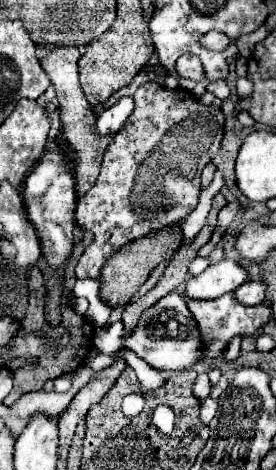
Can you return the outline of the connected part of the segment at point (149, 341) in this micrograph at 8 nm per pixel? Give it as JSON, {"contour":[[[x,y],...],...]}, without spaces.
{"contour":[[[176,291],[168,293],[168,297],[162,297],[150,309],[146,309],[144,315],[140,315],[136,329],[130,335],[124,333],[122,321],[116,321],[108,329],[96,329],[92,343],[100,353],[118,353],[122,349],[130,349],[142,361],[146,361],[150,367],[164,369],[164,371],[172,371],[172,369],[182,371],[200,361],[200,357],[198,357],[198,351],[200,351],[198,327],[194,323],[192,313],[188,311],[184,299]]]}

